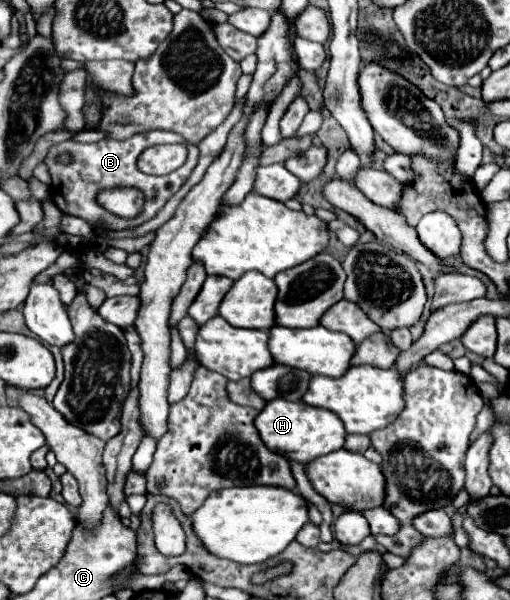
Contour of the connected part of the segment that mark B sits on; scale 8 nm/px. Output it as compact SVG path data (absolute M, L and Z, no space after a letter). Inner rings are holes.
M156 130L156 132L142 132L140 136L130 136L128 140L100 140L100 142L94 142L94 144L82 144L82 142L74 142L74 140L66 140L66 142L60 142L60 144L54 144L46 158L44 158L44 164L48 166L48 172L50 172L50 178L52 178L52 184L50 184L50 200L64 212L64 214L70 214L70 216L78 216L78 218L84 218L92 228L102 224L106 230L124 230L124 228L134 228L134 226L140 226L144 224L146 220L154 218L158 214L158 210L182 188L182 184L188 180L190 172L194 170L196 162L198 162L198 148L188 144L188 160L184 166L180 166L178 170L174 170L172 174L168 176L148 176L144 172L138 170L136 166L136 160L138 156L150 148L150 146L156 146L156 144L162 144L162 142L156 142L160 138L162 132ZM60 152L70 152L74 162L70 164L58 164L56 162L56 156ZM112 186L134 186L138 190L144 192L146 196L146 204L144 204L144 212L134 218L134 220L124 220L124 218L118 218L110 212L106 212L102 206L98 206L96 202L96 194L98 190L102 188L112 188Z

